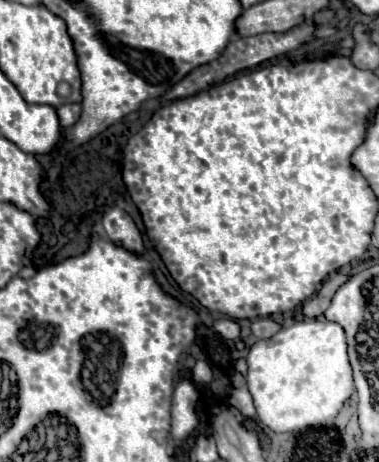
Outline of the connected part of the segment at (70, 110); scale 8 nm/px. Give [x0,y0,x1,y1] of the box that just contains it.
[57,104,81,128]

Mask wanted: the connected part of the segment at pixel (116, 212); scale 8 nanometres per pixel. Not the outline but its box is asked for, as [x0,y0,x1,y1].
[103,206,145,256]

